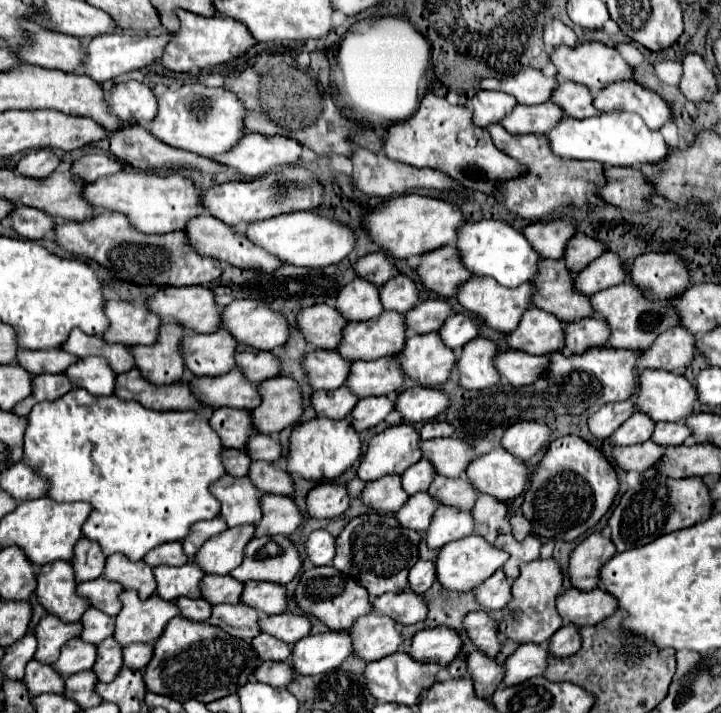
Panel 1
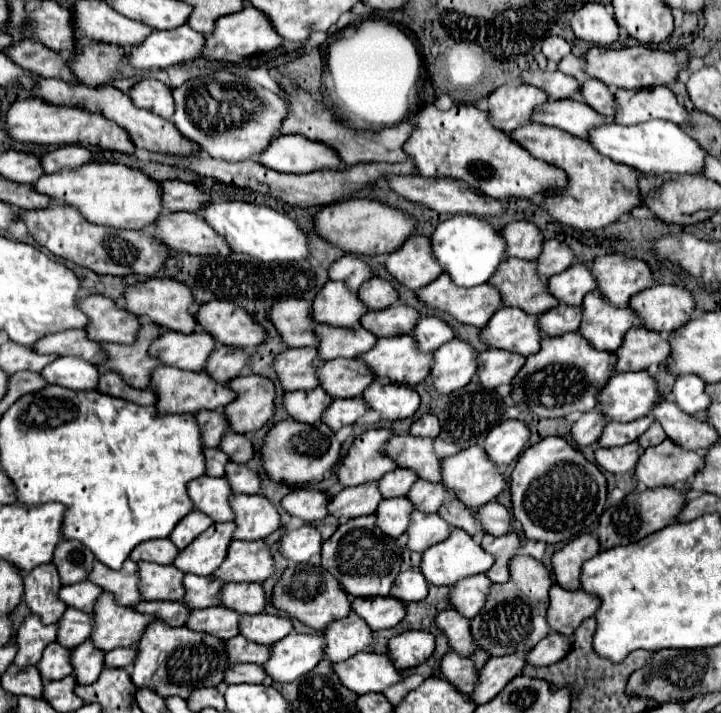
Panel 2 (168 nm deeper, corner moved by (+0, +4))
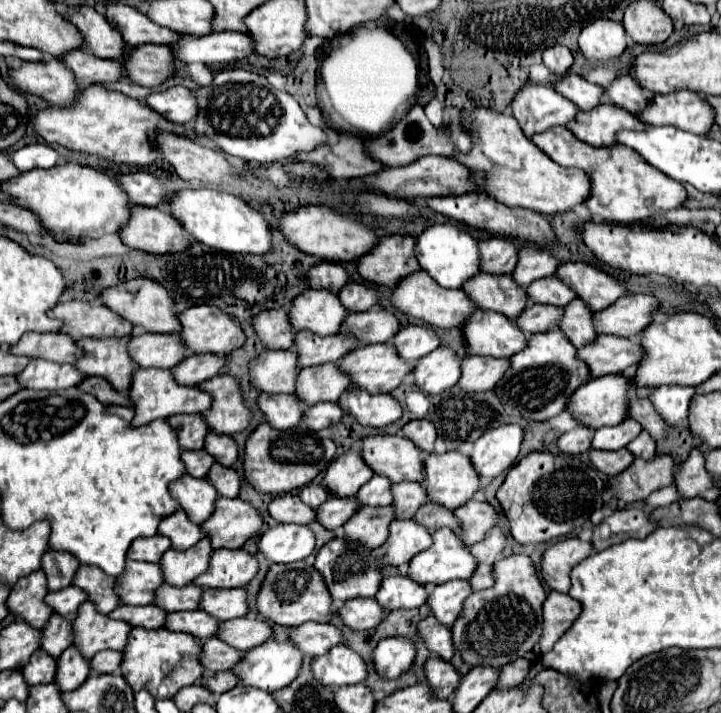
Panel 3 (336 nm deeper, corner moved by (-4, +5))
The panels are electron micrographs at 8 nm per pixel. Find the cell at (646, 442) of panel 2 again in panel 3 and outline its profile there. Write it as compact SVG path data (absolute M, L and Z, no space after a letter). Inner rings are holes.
M641 431L629 445L627 449L635 455L635 457L641 457L645 461L653 459L655 457L655 441L651 439L651 435L647 435L645 431Z

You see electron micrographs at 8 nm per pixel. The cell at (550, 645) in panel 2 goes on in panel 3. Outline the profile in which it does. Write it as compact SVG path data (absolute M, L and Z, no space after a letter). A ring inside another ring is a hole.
M517 659L515 663L509 663L507 667L503 667L499 671L495 689L511 689L511 687L519 685L527 677L529 669L531 669L531 663L527 659Z

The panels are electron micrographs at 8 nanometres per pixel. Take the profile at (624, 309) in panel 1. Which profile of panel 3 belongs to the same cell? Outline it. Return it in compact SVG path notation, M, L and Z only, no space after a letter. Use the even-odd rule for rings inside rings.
M579 297L563 309L563 319L557 323L557 329L565 333L573 347L583 347L583 343L591 343L591 339L597 337L593 329L593 313Z

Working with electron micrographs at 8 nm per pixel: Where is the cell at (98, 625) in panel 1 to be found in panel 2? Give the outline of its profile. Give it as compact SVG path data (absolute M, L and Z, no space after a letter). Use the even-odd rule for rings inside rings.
M67 608L63 618L59 620L57 642L63 644L65 648L77 648L91 636L91 632L93 632L93 616L77 608Z

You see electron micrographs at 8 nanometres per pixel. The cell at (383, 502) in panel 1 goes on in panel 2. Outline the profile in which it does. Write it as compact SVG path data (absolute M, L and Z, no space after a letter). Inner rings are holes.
M365 482L359 486L343 488L329 504L329 514L337 518L357 518L375 514L383 494L379 492L379 482Z

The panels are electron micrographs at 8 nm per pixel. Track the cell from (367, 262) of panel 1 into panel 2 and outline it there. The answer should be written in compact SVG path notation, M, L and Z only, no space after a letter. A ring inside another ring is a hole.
M345 254L331 266L331 280L347 280L351 288L359 290L363 282L373 278L371 266L355 254Z

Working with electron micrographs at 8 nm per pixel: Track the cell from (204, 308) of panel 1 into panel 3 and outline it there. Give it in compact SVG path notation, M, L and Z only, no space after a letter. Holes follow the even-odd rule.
M131 279L115 287L107 287L101 291L101 299L105 307L127 319L131 325L143 327L149 333L179 333L179 319L173 311L171 295L167 295L159 283L151 283L151 279Z

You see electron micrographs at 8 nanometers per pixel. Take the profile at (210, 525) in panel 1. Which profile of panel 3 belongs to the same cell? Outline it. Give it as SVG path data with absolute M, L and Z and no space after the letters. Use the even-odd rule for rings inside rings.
M177 509L175 513L167 515L161 523L159 523L159 535L165 535L171 539L171 547L173 549L189 549L193 547L199 539L203 539L203 531L199 525L191 523L185 515L183 509Z

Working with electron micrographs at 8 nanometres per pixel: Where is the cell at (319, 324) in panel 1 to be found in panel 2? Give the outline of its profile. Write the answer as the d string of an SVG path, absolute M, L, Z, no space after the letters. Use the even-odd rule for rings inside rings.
M283 300L283 304L275 304L271 308L271 322L291 348L319 346L315 322L311 318L311 300Z

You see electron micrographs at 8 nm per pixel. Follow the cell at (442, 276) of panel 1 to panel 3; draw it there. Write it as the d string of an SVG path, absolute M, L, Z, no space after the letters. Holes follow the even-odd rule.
M385 235L377 245L357 259L357 273L379 287L393 289L399 279L419 271L415 263L415 239L403 235Z

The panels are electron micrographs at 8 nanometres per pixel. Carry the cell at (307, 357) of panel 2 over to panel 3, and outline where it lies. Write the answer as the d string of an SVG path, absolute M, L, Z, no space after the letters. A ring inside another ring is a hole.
M261 351L249 363L253 387L263 393L293 393L295 391L295 351Z

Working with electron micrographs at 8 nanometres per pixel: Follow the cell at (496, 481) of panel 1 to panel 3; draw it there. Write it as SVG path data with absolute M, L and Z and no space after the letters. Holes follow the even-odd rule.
M429 453L423 461L423 469L425 477L421 485L425 485L429 501L449 511L463 505L471 499L471 493L481 489L479 475L475 475L467 455Z

